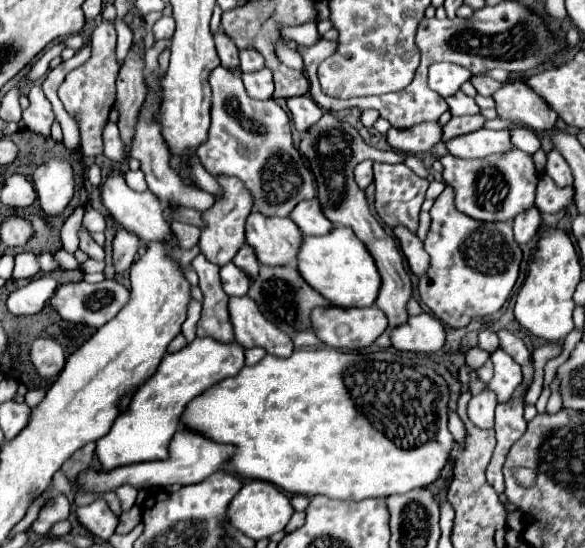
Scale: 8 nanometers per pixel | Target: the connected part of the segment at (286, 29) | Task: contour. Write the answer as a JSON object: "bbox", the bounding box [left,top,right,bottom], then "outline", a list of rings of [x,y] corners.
{"bbox":[280,22,319,46],"outline":[[[315,22],[305,24],[305,26],[281,26],[280,32],[284,38],[293,38],[301,46],[313,46],[319,40]]]}

